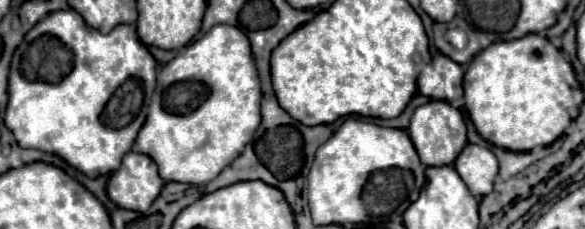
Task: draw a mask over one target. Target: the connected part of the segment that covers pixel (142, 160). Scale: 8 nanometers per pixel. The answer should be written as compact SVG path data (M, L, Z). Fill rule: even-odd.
M130 151L108 181L108 197L122 209L144 213L160 195L162 185L156 163L148 155Z

